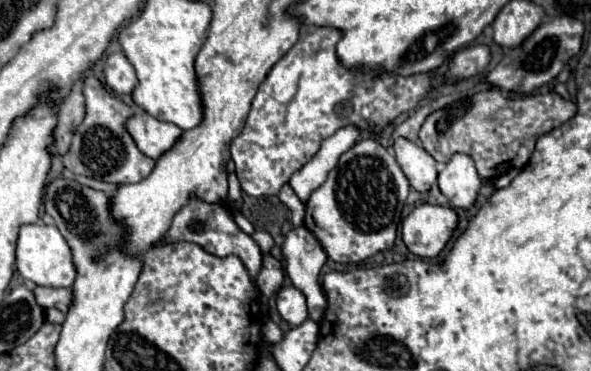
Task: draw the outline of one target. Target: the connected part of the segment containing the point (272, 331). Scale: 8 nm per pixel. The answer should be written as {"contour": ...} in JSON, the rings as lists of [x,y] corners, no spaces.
{"contour":[[[266,321],[266,325],[262,327],[262,335],[264,335],[264,339],[268,341],[268,343],[278,343],[278,341],[282,341],[282,331],[280,331],[280,327],[274,323],[274,321]]]}

